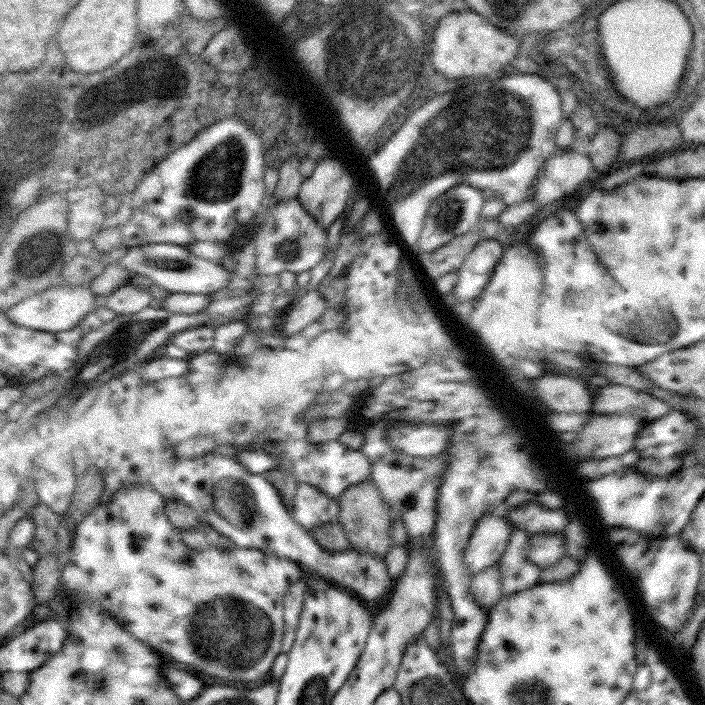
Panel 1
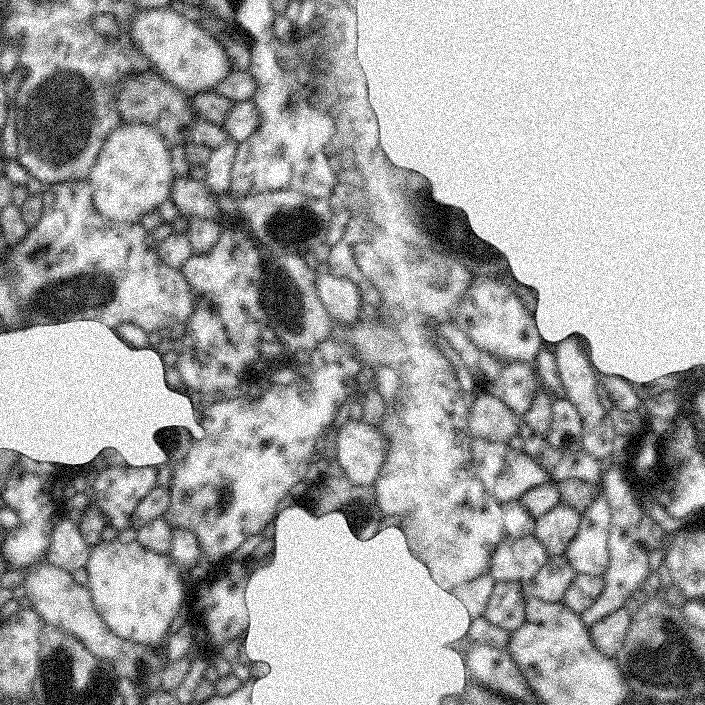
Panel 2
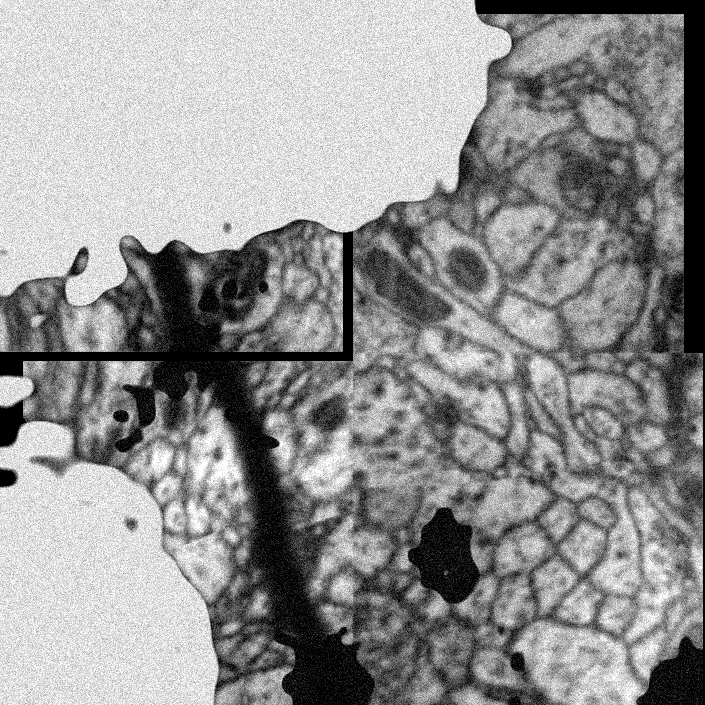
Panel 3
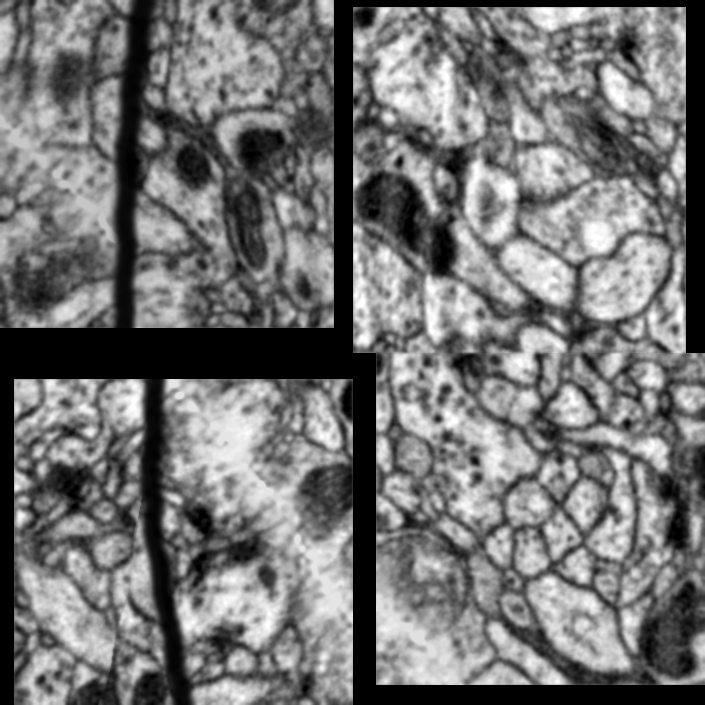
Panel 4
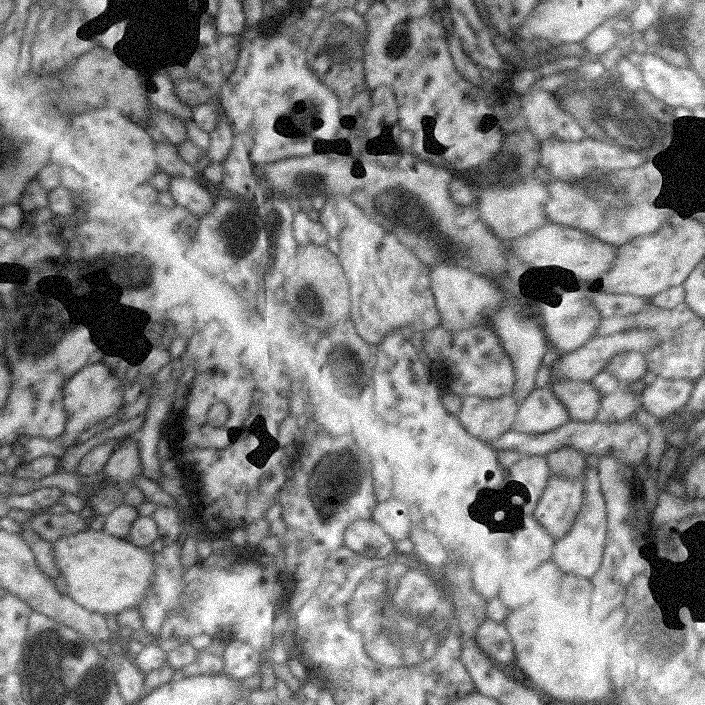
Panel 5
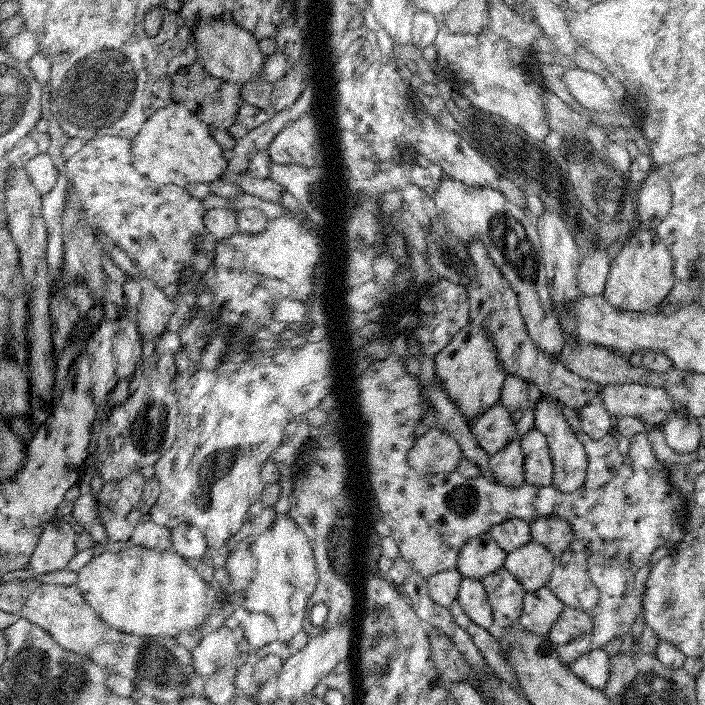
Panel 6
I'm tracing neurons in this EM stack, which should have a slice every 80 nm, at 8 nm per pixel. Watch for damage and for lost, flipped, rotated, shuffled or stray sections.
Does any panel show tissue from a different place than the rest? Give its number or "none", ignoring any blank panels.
1

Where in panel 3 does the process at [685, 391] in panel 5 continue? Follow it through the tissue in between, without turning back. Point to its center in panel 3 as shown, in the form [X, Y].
[646, 438]

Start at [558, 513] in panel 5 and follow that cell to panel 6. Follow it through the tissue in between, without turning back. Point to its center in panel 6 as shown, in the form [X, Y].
[532, 564]

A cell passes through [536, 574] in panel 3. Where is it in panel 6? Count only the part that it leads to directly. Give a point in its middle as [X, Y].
[505, 592]

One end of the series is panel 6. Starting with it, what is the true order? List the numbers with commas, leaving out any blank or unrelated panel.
6, 2, 3, 4, 5

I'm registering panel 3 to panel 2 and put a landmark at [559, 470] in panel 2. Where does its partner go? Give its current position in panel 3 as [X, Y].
[576, 494]

